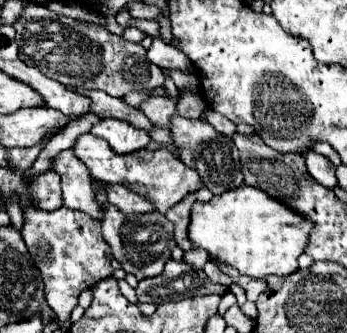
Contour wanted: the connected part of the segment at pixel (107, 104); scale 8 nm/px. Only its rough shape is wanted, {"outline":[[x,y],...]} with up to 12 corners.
{"outline":[[77,90],[93,100],[91,112],[125,120],[135,128],[155,128],[139,108],[97,90]]}

